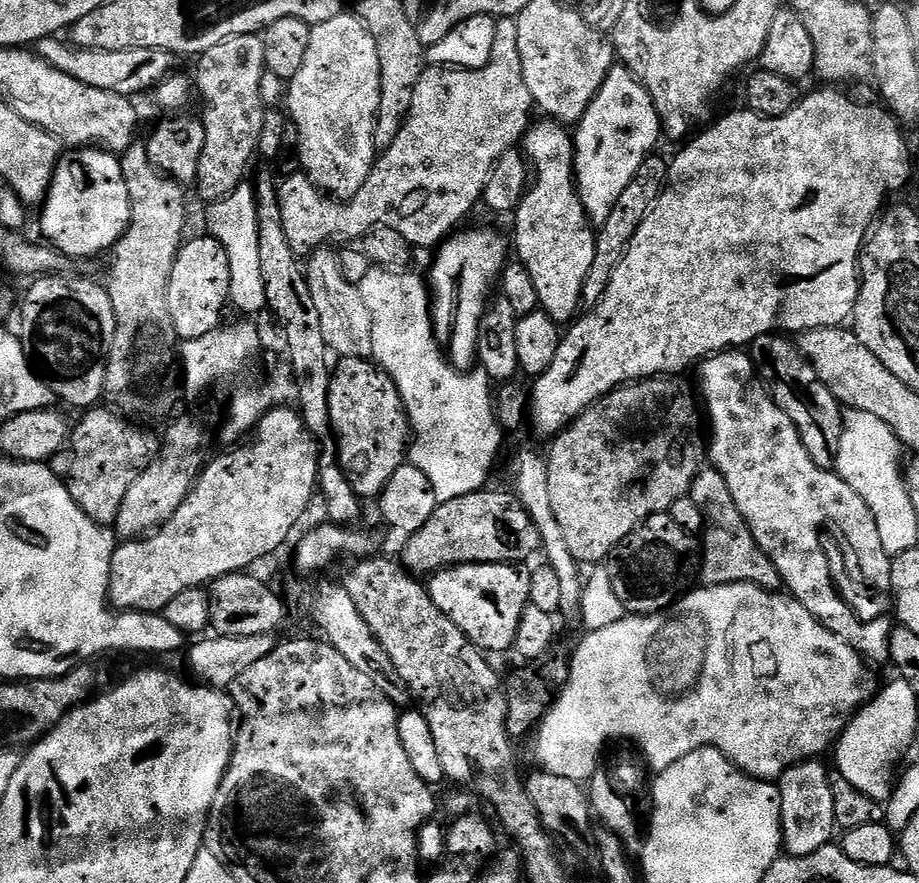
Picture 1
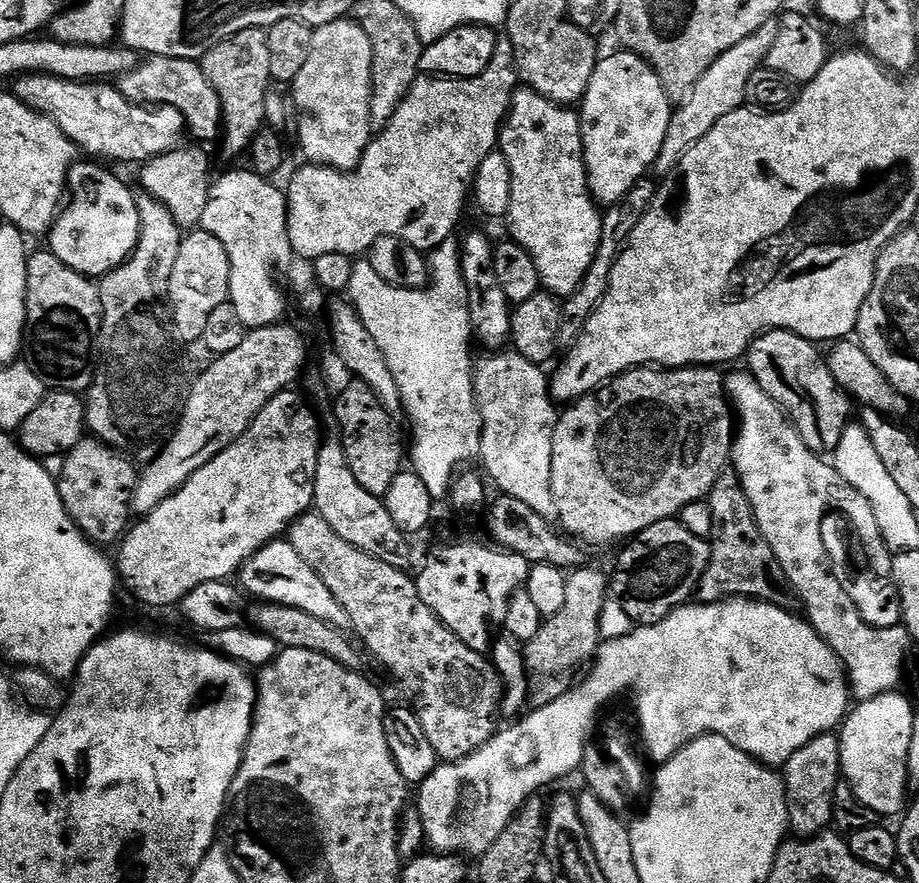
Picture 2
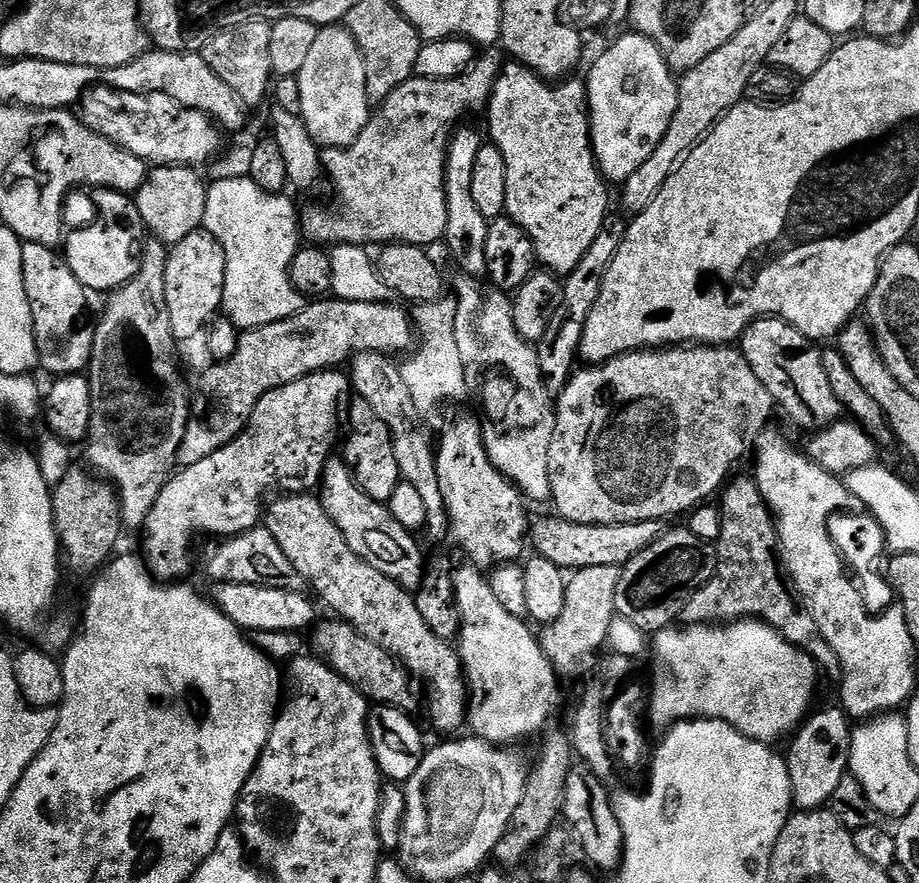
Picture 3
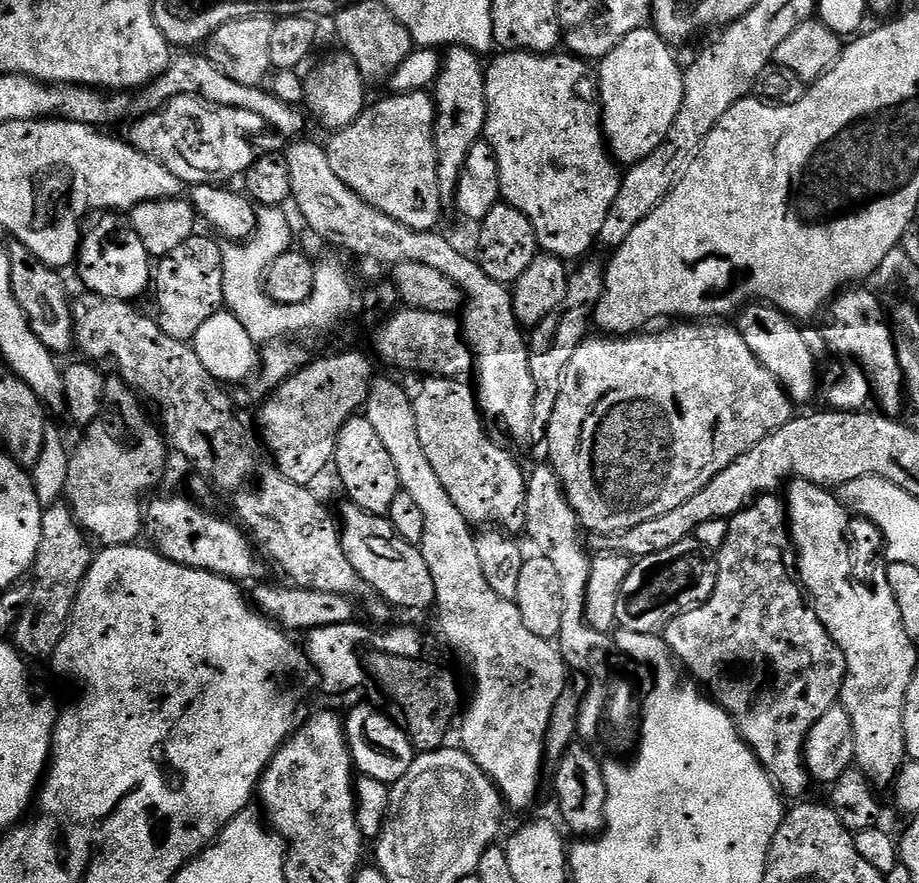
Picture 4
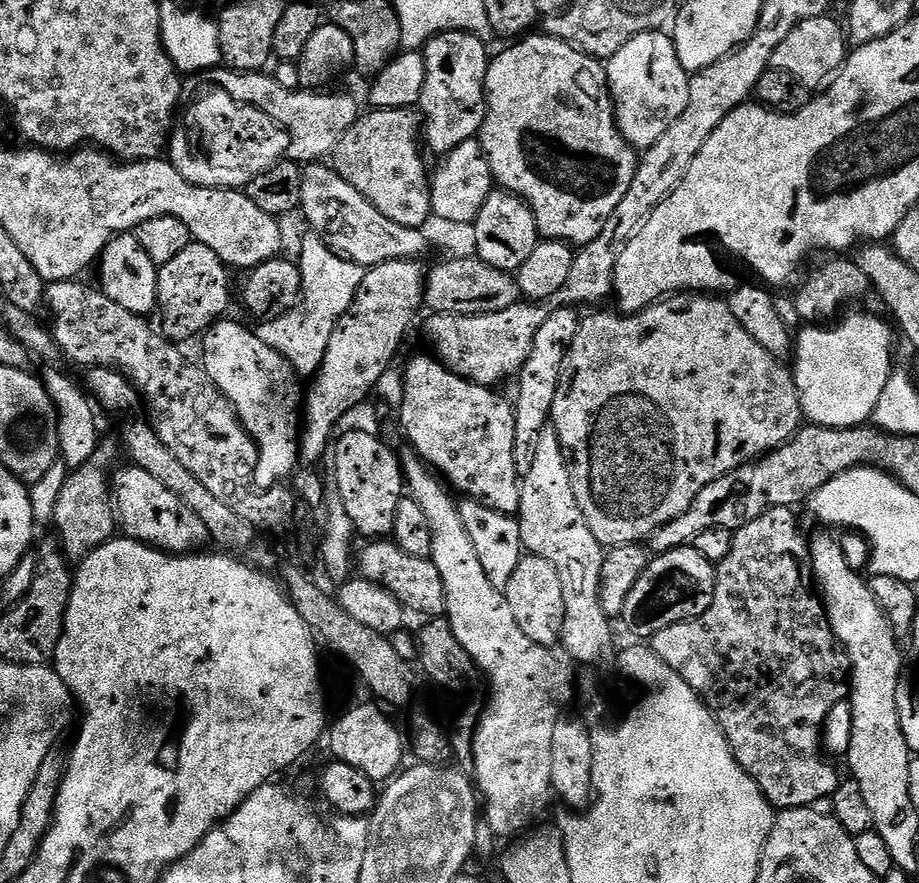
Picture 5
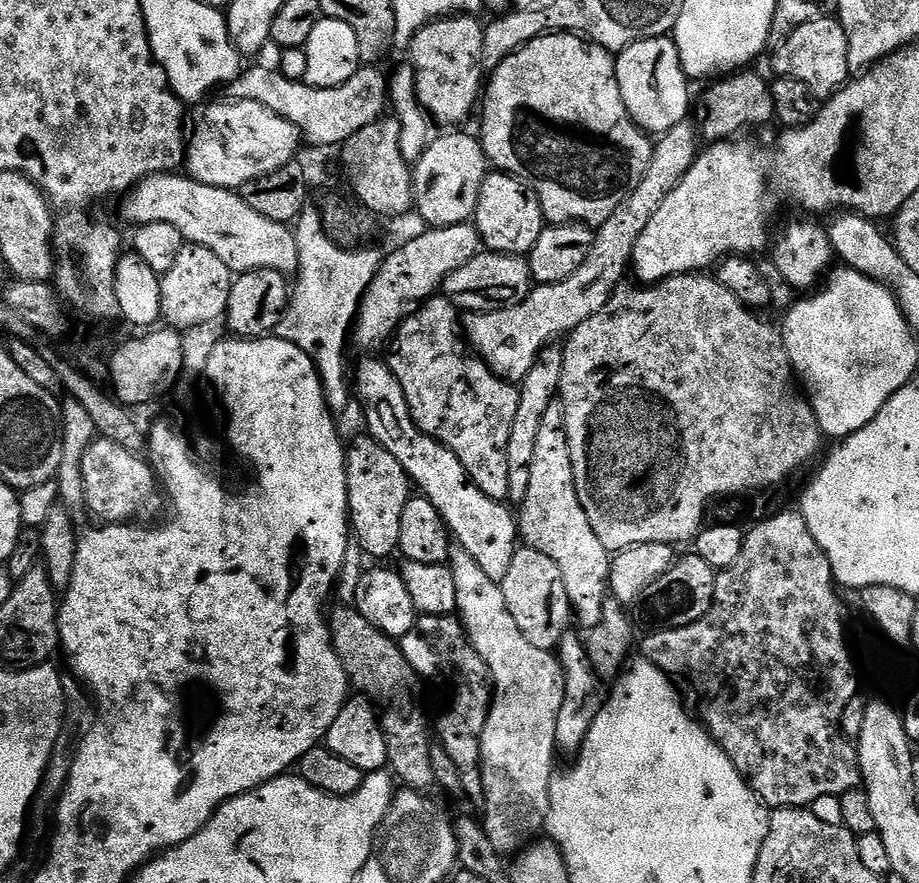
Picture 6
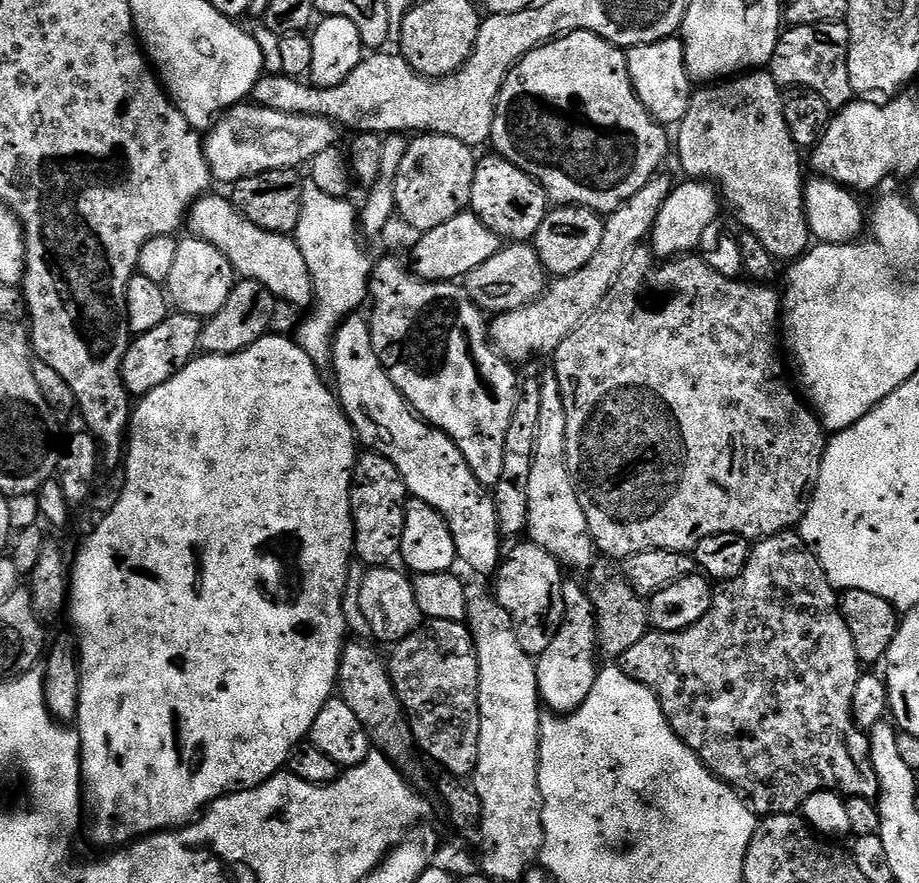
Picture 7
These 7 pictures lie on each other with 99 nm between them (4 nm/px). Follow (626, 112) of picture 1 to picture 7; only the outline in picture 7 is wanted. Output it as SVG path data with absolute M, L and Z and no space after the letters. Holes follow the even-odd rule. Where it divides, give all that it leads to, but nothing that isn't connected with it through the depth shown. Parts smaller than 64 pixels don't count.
M669 38L639 44L637 48L627 49L630 82L646 110L659 124L665 126L679 125L686 118L688 107L694 93L694 84L684 65L684 41Z

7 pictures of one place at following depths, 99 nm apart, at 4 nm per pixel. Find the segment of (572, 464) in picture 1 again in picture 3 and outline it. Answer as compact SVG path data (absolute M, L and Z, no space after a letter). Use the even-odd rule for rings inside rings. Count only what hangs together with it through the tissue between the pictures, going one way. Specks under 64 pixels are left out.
M665 346L659 350L637 350L616 356L605 364L584 366L568 381L554 404L556 425L550 438L550 490L551 503L556 503L555 511L564 520L575 524L625 524L626 522L646 522L647 520L667 521L667 516L679 512L691 513L692 509L703 505L707 496L715 497L725 487L732 467L744 456L744 439L755 437L769 427L768 419L772 411L777 411L776 399L758 382L758 374L746 362L743 352L736 346Z

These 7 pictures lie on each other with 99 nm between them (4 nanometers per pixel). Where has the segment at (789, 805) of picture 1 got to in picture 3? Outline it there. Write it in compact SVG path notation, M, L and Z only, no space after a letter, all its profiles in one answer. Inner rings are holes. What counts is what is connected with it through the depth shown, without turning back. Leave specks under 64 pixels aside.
M835 707L824 708L821 712L813 711L791 737L792 745L786 751L792 803L802 812L823 809L831 801L838 782L842 782L849 771L848 752L852 748L852 728L843 707Z

